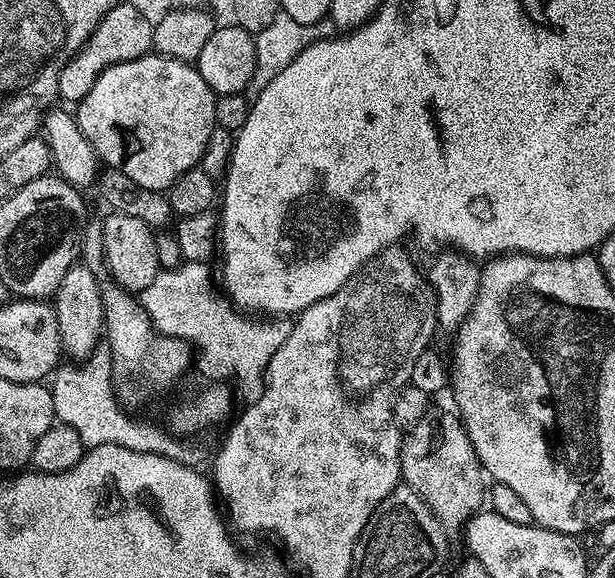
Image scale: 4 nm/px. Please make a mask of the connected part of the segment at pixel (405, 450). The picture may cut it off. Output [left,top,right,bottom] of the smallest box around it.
[401,411,485,533]

